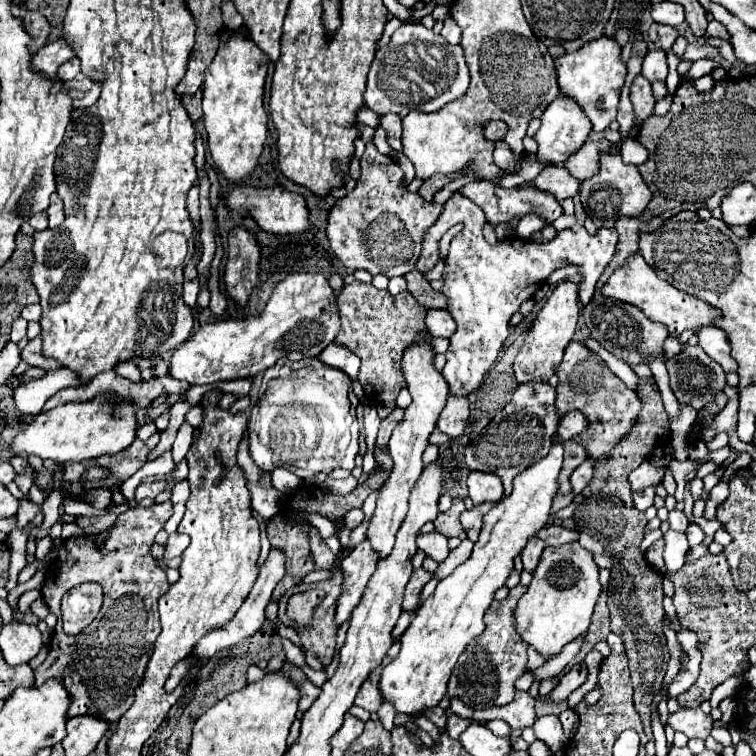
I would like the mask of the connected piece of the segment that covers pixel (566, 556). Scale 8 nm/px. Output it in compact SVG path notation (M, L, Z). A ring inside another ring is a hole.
M579 542L545 548L539 566L533 572L533 582L515 608L517 632L525 644L533 646L545 658L551 658L567 642L587 632L599 592L599 566L595 564L593 554L587 552Z

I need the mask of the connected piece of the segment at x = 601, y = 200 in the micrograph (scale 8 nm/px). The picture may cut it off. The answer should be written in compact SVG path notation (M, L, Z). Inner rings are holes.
M601 156L601 170L593 178L585 180L581 186L581 202L587 210L587 216L593 220L597 228L611 228L617 218L637 218L643 214L645 206L651 202L651 190L645 186L637 166L627 166L621 162L619 156Z

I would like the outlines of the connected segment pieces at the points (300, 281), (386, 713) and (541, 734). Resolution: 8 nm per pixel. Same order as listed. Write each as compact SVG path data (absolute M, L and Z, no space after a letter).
M299 272L287 276L273 290L265 310L255 318L229 318L201 326L177 350L173 350L169 376L189 384L213 384L221 380L235 380L255 376L279 358L289 356L301 360L317 356L339 330L339 314L333 288L327 278L317 272Z
M383 702L377 714L379 714L379 720L383 722L383 726L385 726L387 730L391 730L391 728L393 728L393 718L395 718L395 710L393 710L393 706Z
M553 714L537 718L535 724L533 724L533 730L535 730L535 736L539 740L543 740L553 752L563 750L567 746L567 742L569 742L569 738L563 732L563 726L561 726L559 718L553 716Z

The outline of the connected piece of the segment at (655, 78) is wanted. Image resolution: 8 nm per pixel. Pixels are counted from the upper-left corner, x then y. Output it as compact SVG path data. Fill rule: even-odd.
M649 50L643 58L641 74L651 82L665 82L667 78L667 56L663 50Z

